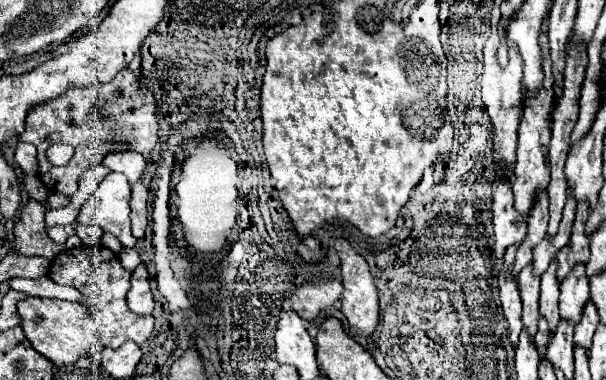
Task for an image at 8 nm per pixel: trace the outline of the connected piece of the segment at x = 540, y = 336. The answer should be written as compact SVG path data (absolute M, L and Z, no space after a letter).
M540 318L538 332L536 332L536 336L534 336L534 344L536 344L538 352L540 352L540 364L542 364L544 356L546 356L546 346L548 346L548 340L550 340L550 330L548 330L548 324L544 322L544 318Z

